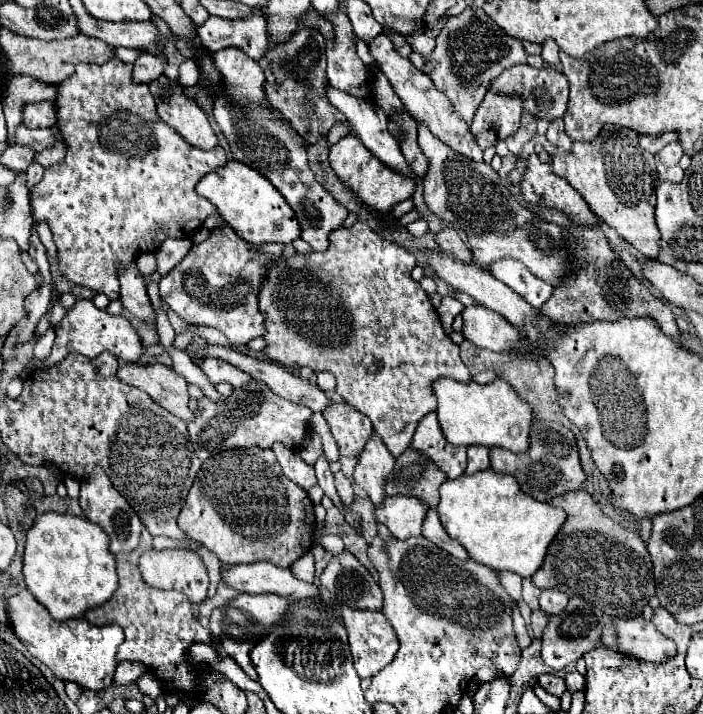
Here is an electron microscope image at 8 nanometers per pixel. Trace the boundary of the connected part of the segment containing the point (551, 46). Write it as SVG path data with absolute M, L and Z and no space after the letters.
M547 40L547 42L543 44L541 58L543 58L545 64L549 64L549 66L559 66L559 46L557 46L557 42Z

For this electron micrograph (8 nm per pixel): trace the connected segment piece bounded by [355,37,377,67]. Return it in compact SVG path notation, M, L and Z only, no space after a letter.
M358 37L355 39L355 50L357 55L360 59L367 65L367 66L374 66L377 67L377 62L371 58L367 45Z

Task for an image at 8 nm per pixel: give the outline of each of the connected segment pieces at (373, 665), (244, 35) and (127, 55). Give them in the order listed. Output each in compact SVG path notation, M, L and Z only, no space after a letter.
M341 606L341 618L343 618L343 624L345 624L347 634L349 634L351 656L353 656L355 670L361 676L361 680L375 676L377 672L381 672L385 666L391 664L391 660L395 658L395 654L399 650L399 642L397 642L397 634L395 634L393 626L389 626L383 612L379 612L379 610L355 610L349 606Z
M209 16L209 20L197 30L201 44L207 50L223 50L225 46L237 46L253 60L259 60L269 48L267 28L261 16L251 16L245 20L225 20L219 16Z
M113 48L113 56L123 60L123 62L129 62L133 64L135 58L139 56L139 50L131 50L131 48Z

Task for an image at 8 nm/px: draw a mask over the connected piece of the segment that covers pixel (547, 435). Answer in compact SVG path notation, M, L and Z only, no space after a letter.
M533 420L531 448L527 454L513 454L503 448L493 448L489 456L491 456L491 468L495 472L515 476L519 480L521 490L541 502L549 502L555 496L581 490L587 482L587 476L579 460L579 448L575 442L575 434L557 422Z

